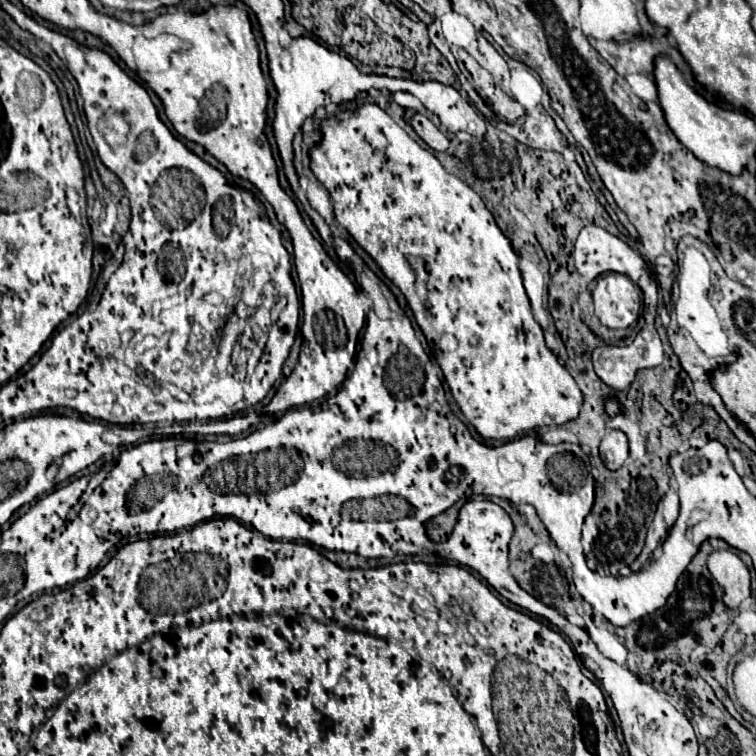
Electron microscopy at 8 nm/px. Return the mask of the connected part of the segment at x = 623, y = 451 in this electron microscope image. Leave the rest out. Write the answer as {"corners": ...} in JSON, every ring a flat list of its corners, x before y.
{"corners":[[618,429,610,431,603,443,601,442,599,452,604,465,610,471,620,469,622,463,628,459,628,439,626,439,626,435]]}

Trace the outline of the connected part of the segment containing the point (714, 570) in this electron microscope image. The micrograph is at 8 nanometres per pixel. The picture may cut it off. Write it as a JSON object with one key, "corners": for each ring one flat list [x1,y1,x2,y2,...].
{"corners":[[714,551,708,559,708,571,724,589,724,603,728,609,736,609,750,597,750,571,738,555,730,551]]}

